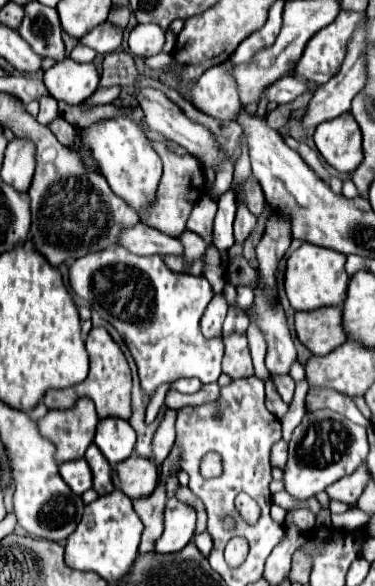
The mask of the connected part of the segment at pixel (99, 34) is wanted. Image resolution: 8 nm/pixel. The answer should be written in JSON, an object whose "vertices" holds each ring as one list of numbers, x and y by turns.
{"vertices":[[105,21,99,27,95,27,89,35,83,35,83,39,79,39,79,43,105,55,105,53,115,51,121,45,121,39,123,39,123,31]]}

